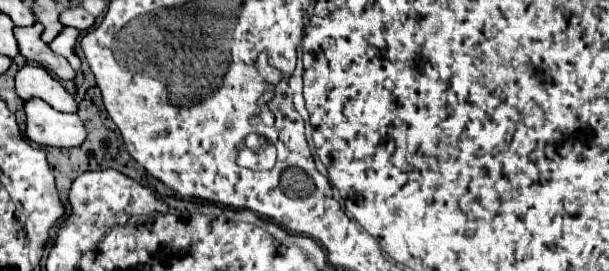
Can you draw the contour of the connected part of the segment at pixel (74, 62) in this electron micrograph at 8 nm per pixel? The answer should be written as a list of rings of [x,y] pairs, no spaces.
[[[63,28],[55,36],[55,40],[49,44],[49,48],[53,52],[61,54],[63,58],[67,58],[67,62],[71,64],[73,70],[79,70],[79,66],[81,66],[81,60],[75,54],[75,40],[77,40],[77,36],[79,36],[79,30],[75,30],[75,28]]]

